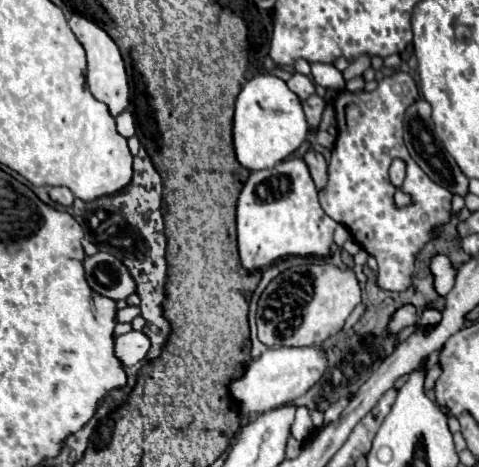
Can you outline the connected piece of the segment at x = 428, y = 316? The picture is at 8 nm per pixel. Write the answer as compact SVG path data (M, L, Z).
M426 309L424 313L422 313L422 319L420 319L420 327L422 327L422 331L426 333L426 329L428 327L436 327L438 323L440 323L440 319L442 319L442 315L438 313L438 311L434 311L434 309Z

